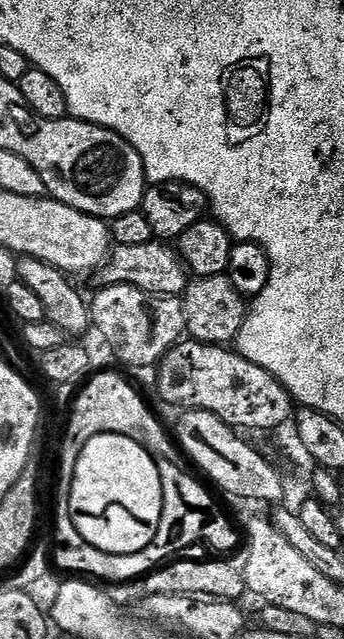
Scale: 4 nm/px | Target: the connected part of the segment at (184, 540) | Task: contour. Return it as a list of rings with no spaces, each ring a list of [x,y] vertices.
[[[170,459],[158,461],[160,483],[162,484],[162,514],[160,515],[160,527],[152,539],[152,543],[148,543],[148,547],[144,547],[144,551],[136,551],[132,555],[116,555],[98,549],[97,580],[99,582],[137,582],[146,574],[153,573],[156,567],[169,562],[175,555],[181,554],[178,553],[181,549],[186,549],[189,545],[196,544],[197,541],[198,544],[214,541],[214,537],[218,537],[218,533],[226,533],[228,513],[225,513],[214,502],[213,495],[209,493],[211,490],[205,484],[202,486],[192,474],[185,473],[174,464],[176,463]]]

